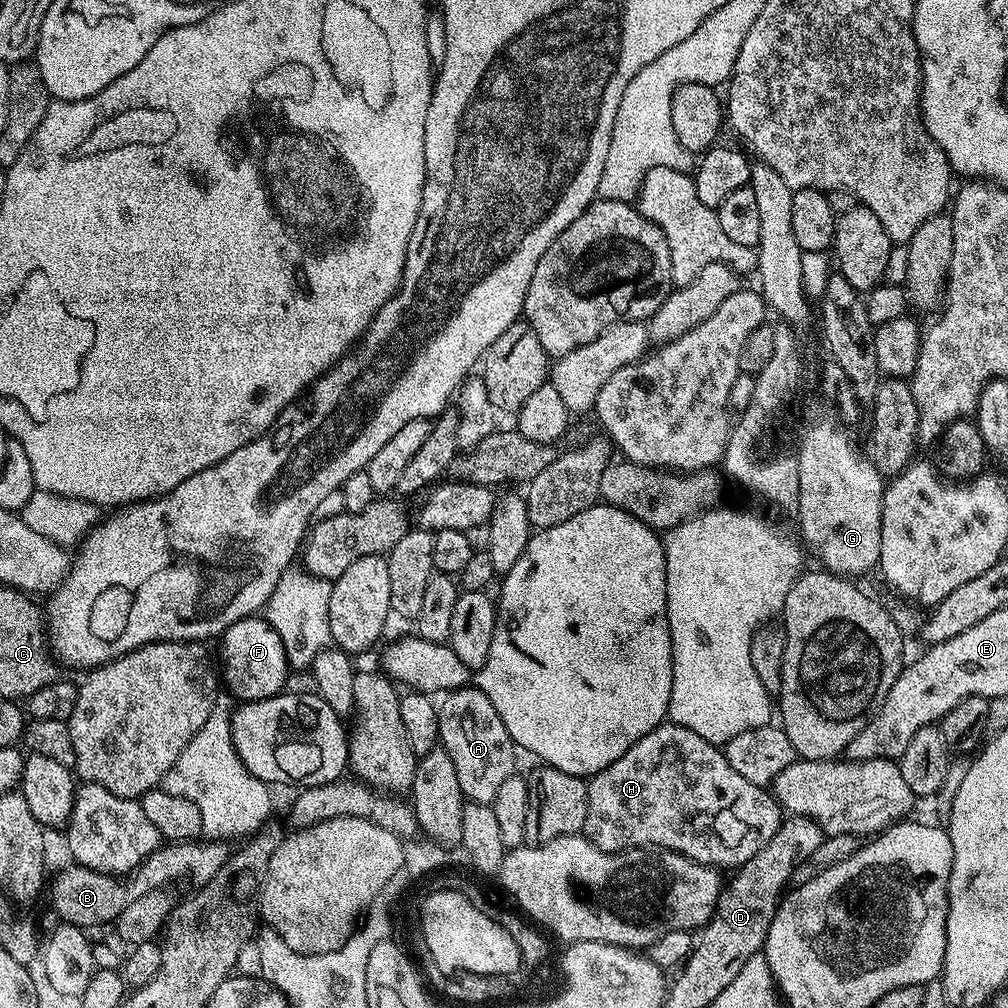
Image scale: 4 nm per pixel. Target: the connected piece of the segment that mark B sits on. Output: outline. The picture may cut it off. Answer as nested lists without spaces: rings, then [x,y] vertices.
[[[209,839],[203,842],[168,842],[143,860],[135,872],[120,879],[106,872],[95,872],[79,866],[64,868],[57,874],[53,884],[51,881],[52,904],[63,923],[77,924],[85,930],[93,930],[99,924],[111,925],[120,917],[122,910],[126,910],[126,906],[138,898],[172,886],[168,884],[176,884],[179,880],[193,880],[196,886],[208,884],[228,861],[228,848],[227,843]]]

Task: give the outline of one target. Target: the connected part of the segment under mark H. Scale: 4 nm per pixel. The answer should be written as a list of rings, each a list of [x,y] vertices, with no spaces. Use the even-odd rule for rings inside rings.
[[[671,722],[659,724],[646,734],[618,762],[587,781],[588,809],[583,835],[603,852],[625,852],[628,848],[664,848],[714,869],[735,870],[750,862],[762,846],[778,834],[782,823],[780,803],[767,787],[742,778],[717,745],[698,738],[694,730]]]

